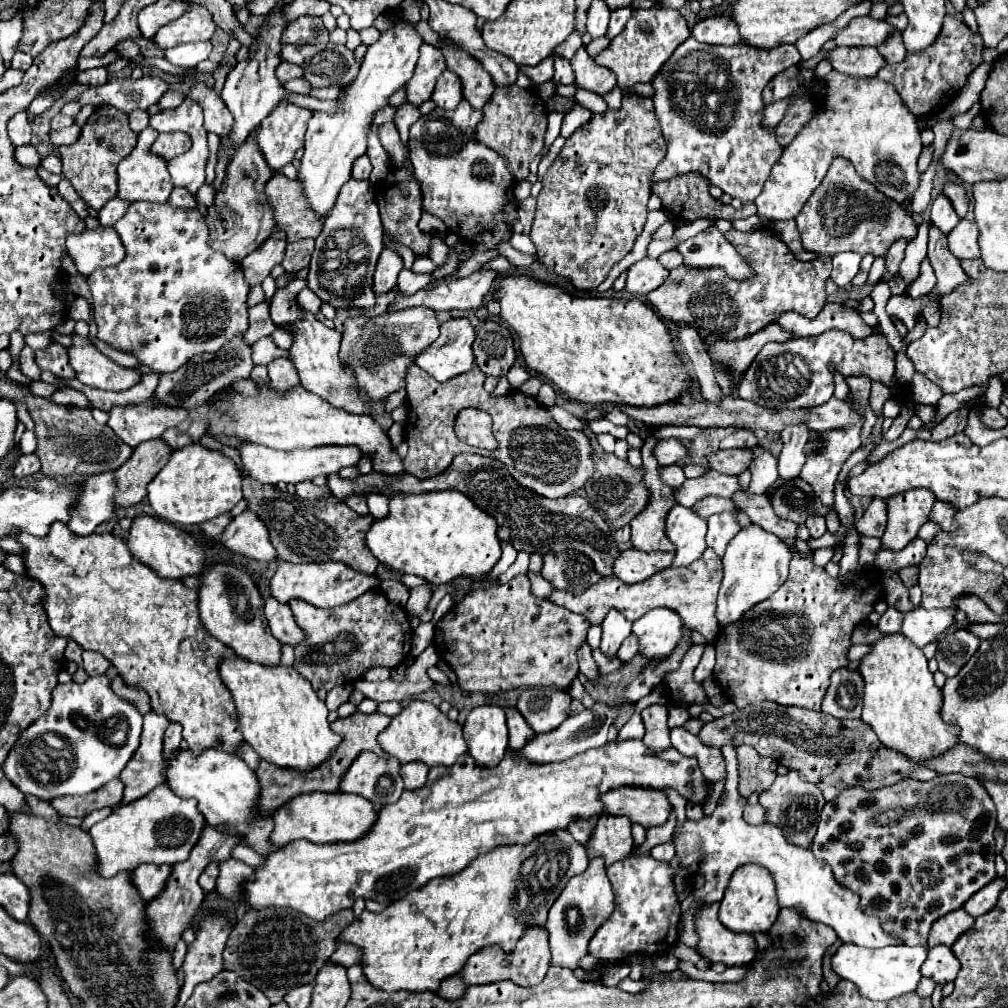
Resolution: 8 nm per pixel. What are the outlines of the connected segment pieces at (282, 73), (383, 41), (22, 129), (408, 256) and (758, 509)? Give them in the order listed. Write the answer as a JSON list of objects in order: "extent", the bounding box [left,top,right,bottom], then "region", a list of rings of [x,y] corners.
[{"extent":[276,62,304,82],"region":[[[282,62],[282,64],[278,66],[278,70],[276,70],[276,76],[278,76],[280,82],[286,82],[286,80],[292,80],[292,78],[302,78],[304,72],[302,72],[302,68],[296,66],[296,64]]]},{"extent":[298,20,424,218],"region":[[[398,20],[388,30],[380,32],[378,42],[368,46],[356,82],[338,98],[340,110],[336,114],[314,112],[314,116],[310,118],[298,180],[302,184],[308,208],[318,218],[326,218],[332,212],[340,188],[350,180],[352,162],[366,152],[366,130],[372,124],[374,112],[386,106],[388,96],[412,78],[418,60],[418,48],[422,42],[424,40],[416,32],[416,26],[406,20]]]},{"extent":[8,112,30,146],"region":[[[18,112],[8,120],[8,136],[14,140],[14,146],[22,146],[30,142],[30,124],[26,112]]]},{"extent":[392,242,415,270],"region":[[[392,242],[392,245],[393,245],[394,249],[402,257],[403,262],[404,262],[404,268],[412,270],[412,266],[413,266],[413,263],[415,260],[415,255],[412,252],[412,250],[410,250],[410,248],[408,248],[407,246],[404,246],[402,244],[398,244],[395,242]]]},{"extent":[734,490,796,538],"region":[[[740,490],[734,498],[734,504],[738,504],[754,524],[758,524],[760,528],[764,528],[770,534],[776,534],[778,538],[792,538],[796,536],[796,524],[794,522],[786,522],[782,518],[778,518],[772,510],[770,500],[762,494],[758,498],[746,498],[746,492]]]}]

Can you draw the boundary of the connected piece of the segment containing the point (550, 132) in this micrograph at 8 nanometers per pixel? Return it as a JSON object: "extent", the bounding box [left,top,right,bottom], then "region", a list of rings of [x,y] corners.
{"extent":[544,111,564,150],"region":[[[552,111],[548,114],[548,126],[545,134],[544,140],[544,150],[547,150],[551,147],[555,139],[560,135],[560,129],[562,125],[562,121],[564,118],[564,114],[559,111]]]}

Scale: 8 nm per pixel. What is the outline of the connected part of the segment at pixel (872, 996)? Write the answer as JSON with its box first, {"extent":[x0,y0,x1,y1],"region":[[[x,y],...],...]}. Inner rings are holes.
{"extent":[832,946,926,1000],"region":[[[840,946],[832,956],[834,972],[840,978],[850,980],[858,986],[860,994],[868,1000],[892,1000],[904,996],[906,992],[914,992],[922,978],[920,966],[926,960],[926,950],[922,946],[886,946],[878,950],[866,950],[858,946]]]}

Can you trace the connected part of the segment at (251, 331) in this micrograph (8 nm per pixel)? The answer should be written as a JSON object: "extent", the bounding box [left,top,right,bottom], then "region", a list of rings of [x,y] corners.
{"extent":[244,302,276,346],"region":[[[262,302],[262,304],[252,306],[250,308],[250,328],[246,330],[244,342],[248,342],[248,346],[252,346],[256,340],[260,340],[264,336],[270,336],[274,330],[276,330],[276,324],[270,318],[268,304]]]}

